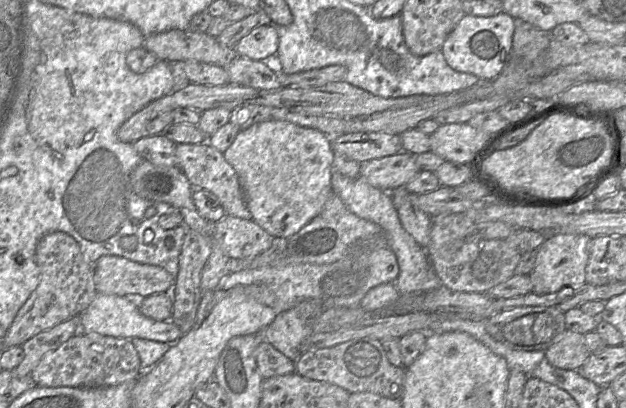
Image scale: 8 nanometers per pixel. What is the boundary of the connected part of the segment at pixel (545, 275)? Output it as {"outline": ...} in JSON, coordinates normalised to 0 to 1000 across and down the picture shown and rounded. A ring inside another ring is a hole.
{"outline":[[[928,574],[874,578],[858,613],[855,654],[845,672],[851,701],[850,716],[858,723],[871,723],[888,718],[903,706],[923,706],[933,699],[942,586],[942,581]]]}

